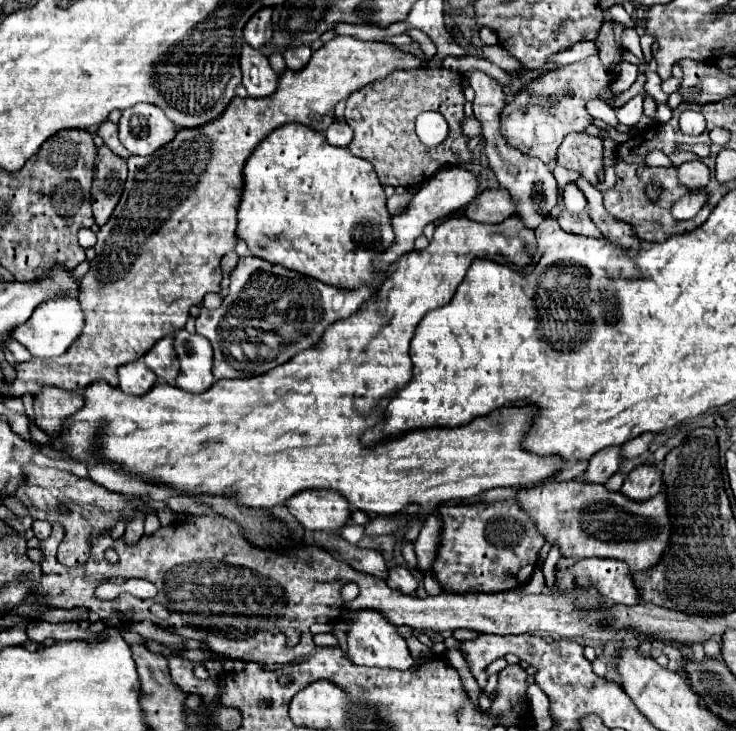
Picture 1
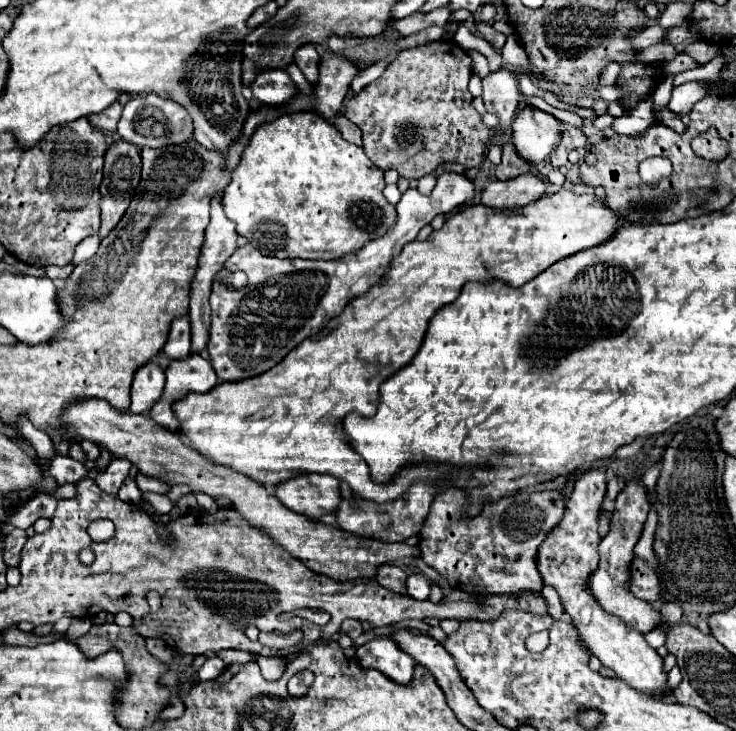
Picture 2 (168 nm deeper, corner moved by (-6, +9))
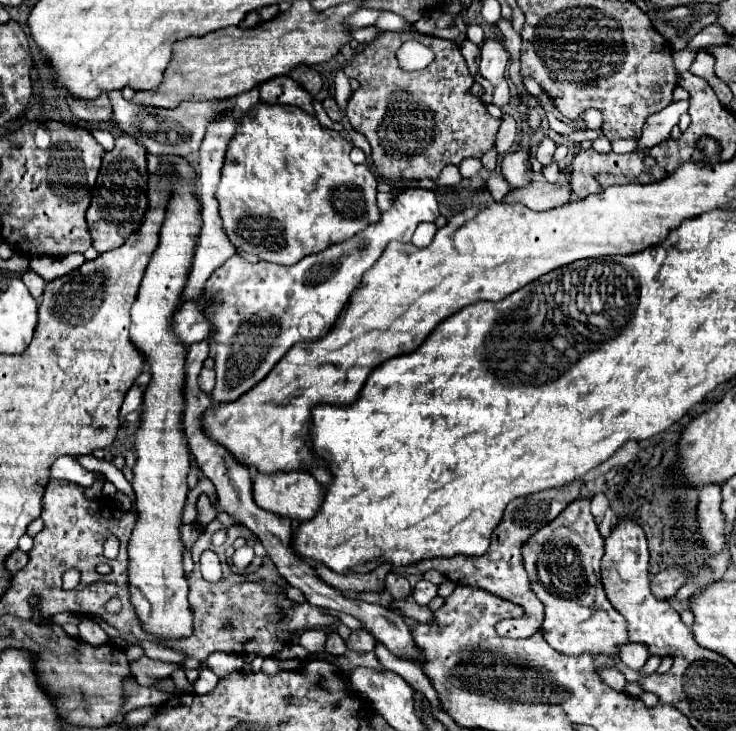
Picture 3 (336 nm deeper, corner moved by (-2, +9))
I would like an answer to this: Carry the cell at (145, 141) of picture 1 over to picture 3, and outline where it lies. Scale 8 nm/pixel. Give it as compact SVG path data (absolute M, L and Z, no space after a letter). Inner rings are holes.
M112 91L110 103L114 109L114 121L118 129L130 137L134 137L148 153L158 153L158 155L182 155L188 157L192 153L198 153L200 141L206 133L206 123L214 113L220 111L232 111L230 101L222 101L218 105L208 103L208 101L198 101L198 103L180 103L176 109L156 109L150 105L136 105L132 101L122 99L120 91Z

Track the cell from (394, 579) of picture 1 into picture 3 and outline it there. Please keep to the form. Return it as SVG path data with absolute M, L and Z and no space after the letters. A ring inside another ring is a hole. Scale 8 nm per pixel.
M422 579L422 581L416 583L416 587L414 587L414 591L412 591L412 597L414 597L414 601L416 601L418 605L428 605L430 599L436 597L436 591L438 591L438 587L436 587L434 583Z

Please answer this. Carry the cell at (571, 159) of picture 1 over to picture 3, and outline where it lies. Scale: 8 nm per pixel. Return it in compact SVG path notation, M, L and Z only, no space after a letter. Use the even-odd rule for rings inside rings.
M546 137L540 145L538 145L538 161L542 165L550 165L554 159L554 151L556 151L556 141L552 141L550 137Z

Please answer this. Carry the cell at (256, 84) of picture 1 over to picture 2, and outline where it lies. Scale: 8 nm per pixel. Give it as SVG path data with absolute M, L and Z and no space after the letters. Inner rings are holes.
M268 69L268 73L260 73L260 77L256 77L250 89L260 105L270 107L288 105L298 91L294 81L284 69Z

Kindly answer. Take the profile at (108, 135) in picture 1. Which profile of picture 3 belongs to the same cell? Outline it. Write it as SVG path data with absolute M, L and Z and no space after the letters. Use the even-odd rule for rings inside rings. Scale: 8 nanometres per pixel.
M100 95L94 101L74 101L74 99L68 99L68 105L70 105L70 111L76 117L80 117L80 119L84 119L88 123L110 121L110 117L112 117L112 105L110 105L106 95Z

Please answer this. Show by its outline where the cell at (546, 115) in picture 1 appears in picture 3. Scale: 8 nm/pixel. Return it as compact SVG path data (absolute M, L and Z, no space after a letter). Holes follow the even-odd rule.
M518 147L516 151L508 153L502 159L502 175L510 183L512 189L524 187L530 183L530 149L528 147Z

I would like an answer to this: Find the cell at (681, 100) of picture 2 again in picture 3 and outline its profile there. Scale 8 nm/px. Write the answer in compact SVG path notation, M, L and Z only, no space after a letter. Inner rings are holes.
M689 99L684 101L674 101L672 105L664 107L658 113L652 113L646 123L644 123L644 131L640 135L640 147L638 149L648 149L652 145L662 143L664 139L670 137L670 131L674 125L678 125L682 113L686 106L690 106Z

